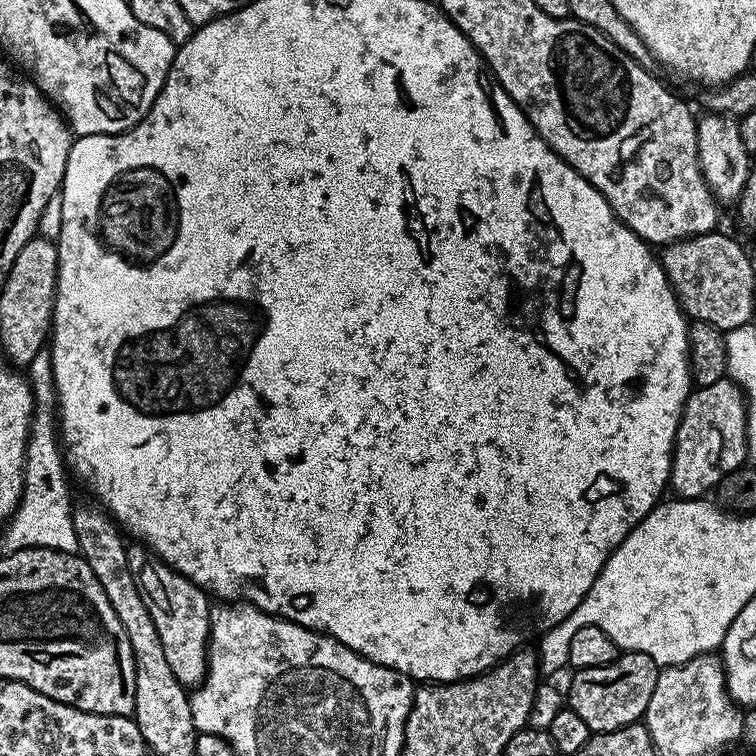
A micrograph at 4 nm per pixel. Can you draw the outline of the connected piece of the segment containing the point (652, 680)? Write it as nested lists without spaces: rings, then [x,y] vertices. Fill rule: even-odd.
[[[624,652],[617,660],[606,666],[593,668],[578,668],[571,673],[572,681],[566,687],[566,704],[586,722],[586,726],[593,732],[609,732],[618,730],[627,724],[637,723],[650,706],[650,694],[654,694],[654,686],[658,683],[660,668],[650,654]]]

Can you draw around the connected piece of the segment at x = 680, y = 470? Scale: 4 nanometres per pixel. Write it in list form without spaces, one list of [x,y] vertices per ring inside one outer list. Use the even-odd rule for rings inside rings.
[[[731,378],[696,388],[684,404],[672,451],[670,488],[677,497],[694,500],[719,485],[730,470],[748,460],[748,405],[744,389]]]

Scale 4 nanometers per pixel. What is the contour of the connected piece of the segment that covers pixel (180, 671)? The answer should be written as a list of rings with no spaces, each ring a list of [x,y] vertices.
[[[139,542],[133,545],[128,548],[130,570],[136,573],[142,602],[146,602],[150,618],[154,618],[154,626],[158,626],[166,662],[170,662],[170,670],[174,670],[174,678],[178,678],[180,684],[199,686],[208,675],[208,642],[212,635],[209,593],[187,580],[181,572],[174,571],[151,548]]]

